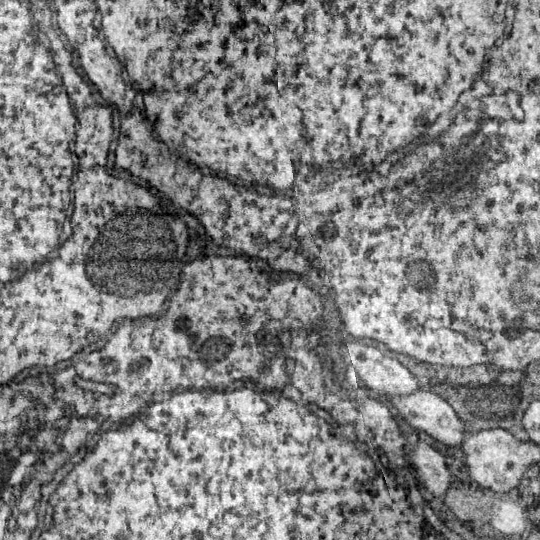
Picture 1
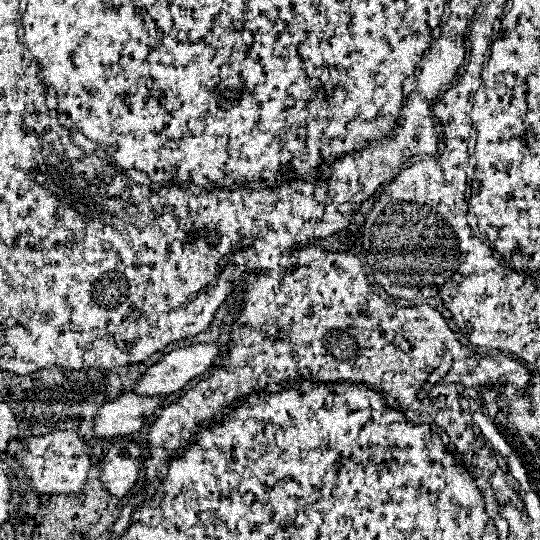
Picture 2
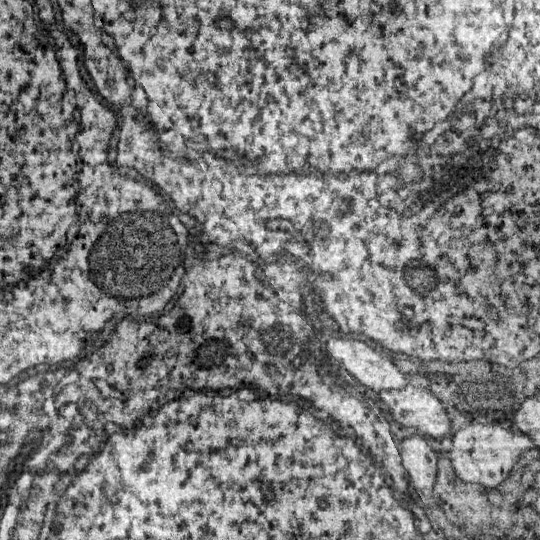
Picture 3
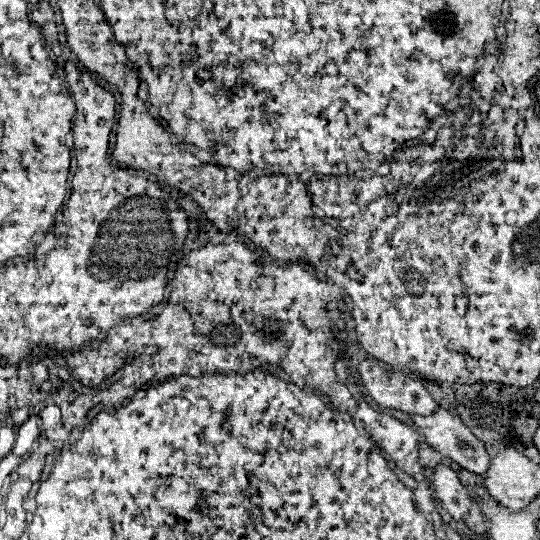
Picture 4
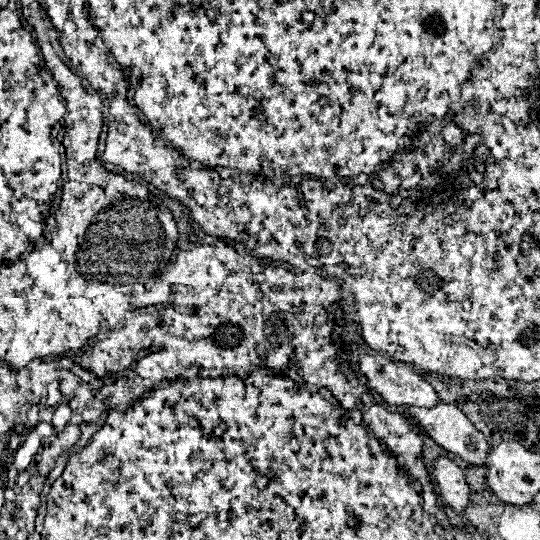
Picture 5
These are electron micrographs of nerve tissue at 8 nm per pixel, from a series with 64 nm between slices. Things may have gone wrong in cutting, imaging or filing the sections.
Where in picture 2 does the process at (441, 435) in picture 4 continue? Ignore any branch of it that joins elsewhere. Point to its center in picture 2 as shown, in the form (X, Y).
(124, 417)

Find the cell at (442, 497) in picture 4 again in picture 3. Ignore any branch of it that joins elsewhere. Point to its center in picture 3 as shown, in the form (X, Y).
(418, 460)

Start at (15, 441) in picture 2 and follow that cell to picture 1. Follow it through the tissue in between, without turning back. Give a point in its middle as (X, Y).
(494, 459)

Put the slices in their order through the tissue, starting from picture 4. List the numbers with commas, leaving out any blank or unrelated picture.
4, 5, 1, 3, 2

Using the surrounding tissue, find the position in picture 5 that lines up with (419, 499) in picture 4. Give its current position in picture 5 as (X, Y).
(428, 497)

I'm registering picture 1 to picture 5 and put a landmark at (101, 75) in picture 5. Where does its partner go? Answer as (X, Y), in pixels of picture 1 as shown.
(113, 84)

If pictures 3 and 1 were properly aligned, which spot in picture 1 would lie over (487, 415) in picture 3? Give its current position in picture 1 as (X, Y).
(491, 415)

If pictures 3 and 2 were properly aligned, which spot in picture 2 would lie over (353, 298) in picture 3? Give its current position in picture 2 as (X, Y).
(179, 309)

